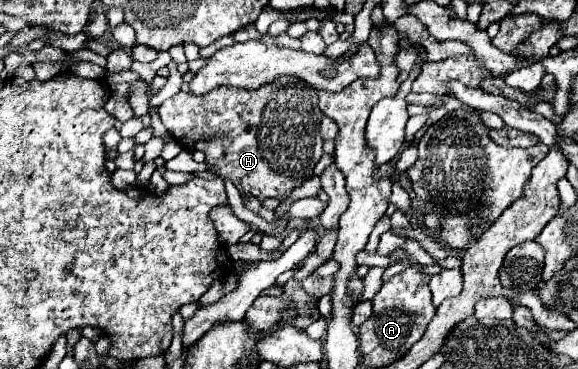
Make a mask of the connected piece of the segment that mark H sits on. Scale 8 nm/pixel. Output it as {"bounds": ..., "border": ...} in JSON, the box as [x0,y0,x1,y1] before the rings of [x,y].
{"bounds":[158,79,322,201],"border":[[[278,79],[278,83],[268,83],[266,87],[258,87],[258,89],[220,89],[218,93],[216,93],[216,89],[214,89],[214,91],[208,91],[208,93],[204,93],[204,95],[192,95],[192,93],[180,91],[180,93],[176,93],[174,97],[166,99],[166,101],[160,105],[158,111],[160,111],[160,119],[162,119],[164,127],[168,129],[168,133],[172,133],[174,139],[180,141],[184,149],[188,149],[188,151],[196,151],[196,149],[204,151],[206,163],[210,165],[210,171],[218,173],[218,175],[224,177],[224,179],[230,179],[242,195],[254,195],[254,197],[258,197],[260,201],[264,201],[264,199],[268,199],[268,197],[276,197],[276,199],[280,199],[280,201],[286,199],[286,195],[288,195],[294,187],[300,187],[308,177],[312,177],[314,165],[316,165],[316,161],[318,161],[320,155],[322,155],[322,135],[320,135],[322,111],[320,111],[320,107],[318,107],[318,93],[316,93],[312,87],[306,87],[306,83],[302,83],[300,79]]]}

